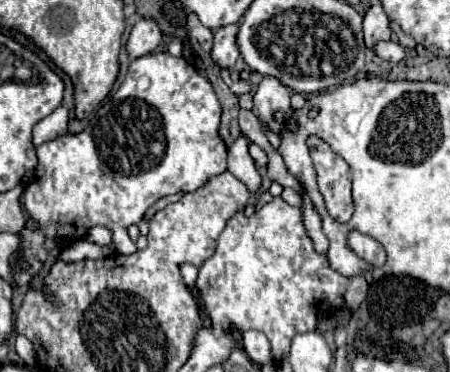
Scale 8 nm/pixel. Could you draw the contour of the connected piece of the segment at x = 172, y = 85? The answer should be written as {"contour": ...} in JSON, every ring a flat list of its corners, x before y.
{"contour":[[166,51,134,59,118,91,98,109,82,133,62,135,36,149,38,165,32,183,24,191,24,207,46,233,46,247,52,249,52,241,58,239,84,239,94,225,108,225,114,231,118,253,134,253,136,243,126,235,126,227,140,223,152,203,166,195,192,193,210,175,226,169,226,141,220,135,220,117,222,107,212,83,186,59,172,57]]}

